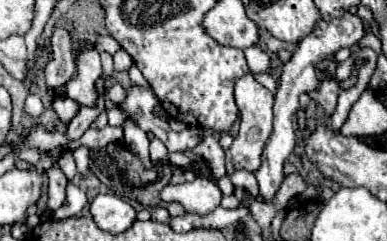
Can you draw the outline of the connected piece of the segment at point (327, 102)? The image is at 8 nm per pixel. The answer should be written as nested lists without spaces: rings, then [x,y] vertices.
[[[354,70],[352,76],[350,76],[346,82],[334,82],[332,78],[326,78],[326,80],[322,80],[320,88],[312,94],[312,98],[324,108],[326,114],[332,114],[332,112],[336,110],[336,100],[338,100],[340,88],[350,88],[350,86],[354,86],[356,76],[358,76],[358,70]]]

